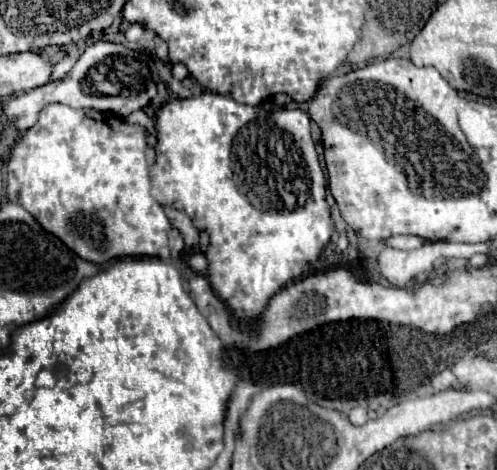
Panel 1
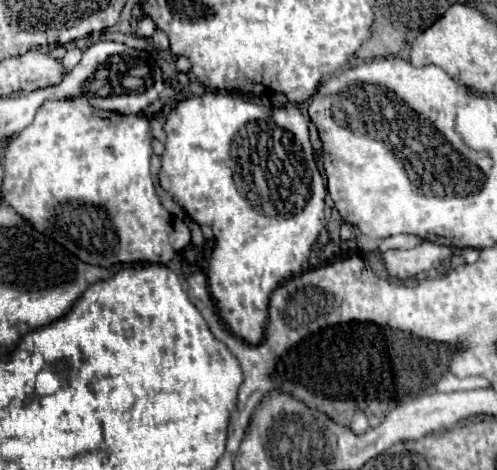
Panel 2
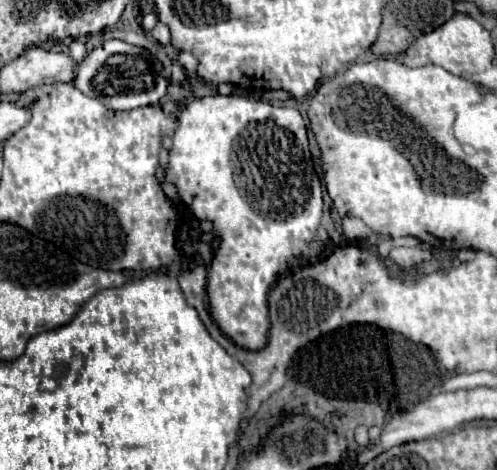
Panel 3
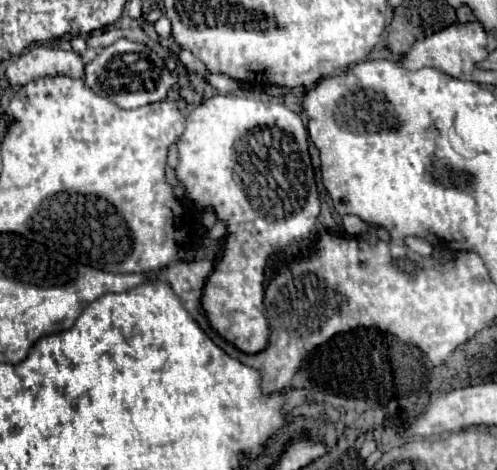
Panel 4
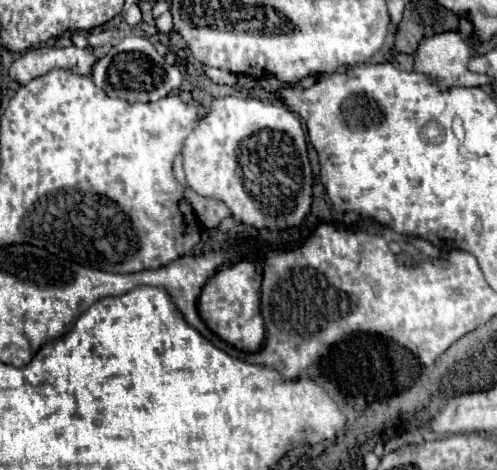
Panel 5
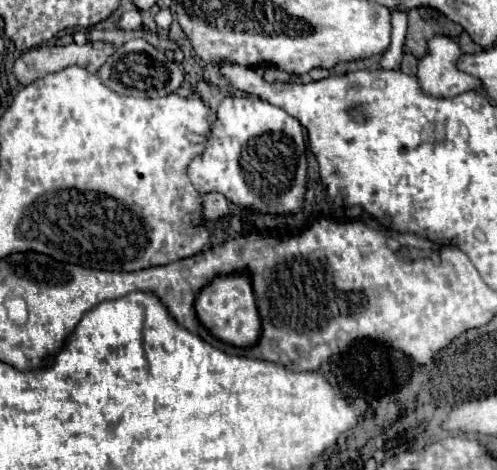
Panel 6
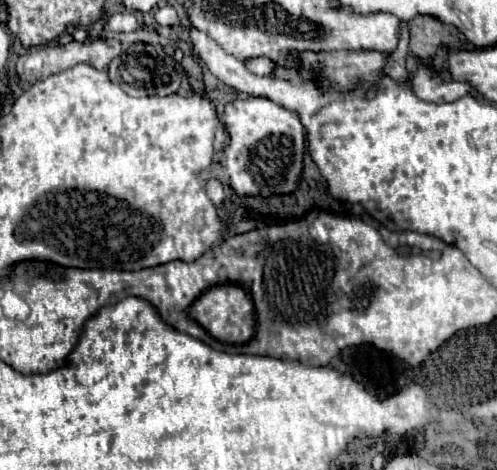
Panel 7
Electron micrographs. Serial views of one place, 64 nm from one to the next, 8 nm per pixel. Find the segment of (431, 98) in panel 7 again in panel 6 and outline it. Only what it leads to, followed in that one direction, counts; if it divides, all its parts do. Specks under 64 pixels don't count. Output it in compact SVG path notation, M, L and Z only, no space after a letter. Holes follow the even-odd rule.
M438 36L430 40L428 54L418 62L416 74L424 94L432 98L454 98L480 86L480 80L454 68L460 54L462 50L452 38Z

